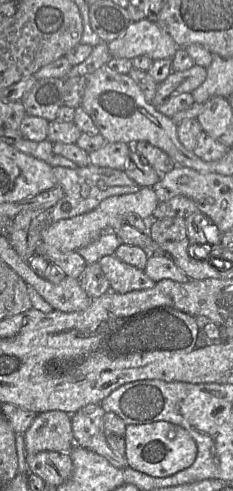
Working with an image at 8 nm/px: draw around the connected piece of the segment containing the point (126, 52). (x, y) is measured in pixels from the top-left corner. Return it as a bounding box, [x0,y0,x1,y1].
[108,21,180,60]

